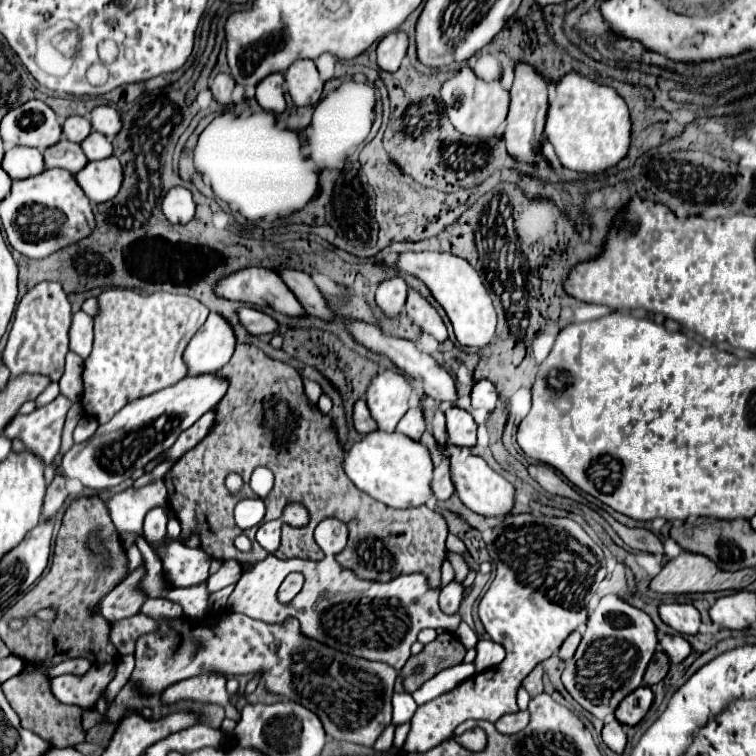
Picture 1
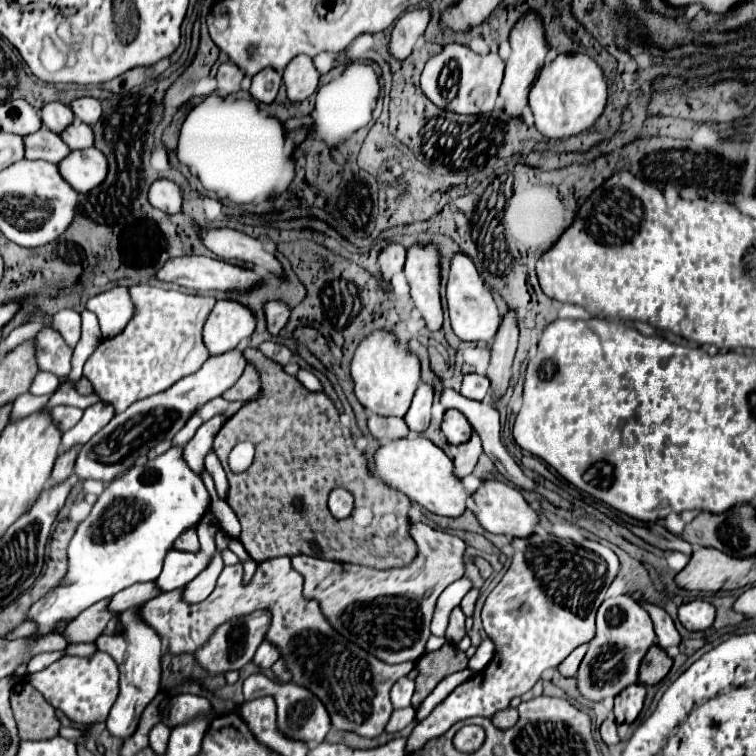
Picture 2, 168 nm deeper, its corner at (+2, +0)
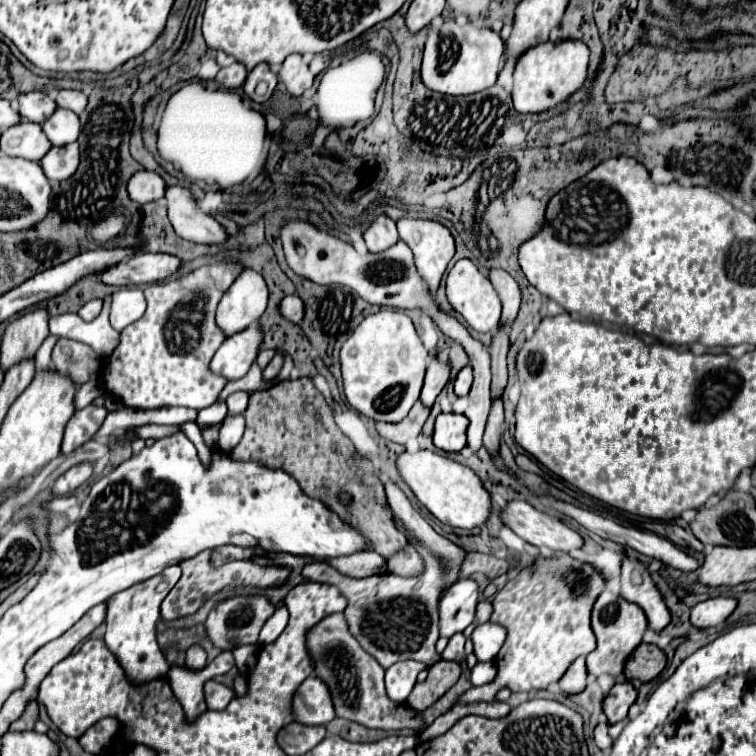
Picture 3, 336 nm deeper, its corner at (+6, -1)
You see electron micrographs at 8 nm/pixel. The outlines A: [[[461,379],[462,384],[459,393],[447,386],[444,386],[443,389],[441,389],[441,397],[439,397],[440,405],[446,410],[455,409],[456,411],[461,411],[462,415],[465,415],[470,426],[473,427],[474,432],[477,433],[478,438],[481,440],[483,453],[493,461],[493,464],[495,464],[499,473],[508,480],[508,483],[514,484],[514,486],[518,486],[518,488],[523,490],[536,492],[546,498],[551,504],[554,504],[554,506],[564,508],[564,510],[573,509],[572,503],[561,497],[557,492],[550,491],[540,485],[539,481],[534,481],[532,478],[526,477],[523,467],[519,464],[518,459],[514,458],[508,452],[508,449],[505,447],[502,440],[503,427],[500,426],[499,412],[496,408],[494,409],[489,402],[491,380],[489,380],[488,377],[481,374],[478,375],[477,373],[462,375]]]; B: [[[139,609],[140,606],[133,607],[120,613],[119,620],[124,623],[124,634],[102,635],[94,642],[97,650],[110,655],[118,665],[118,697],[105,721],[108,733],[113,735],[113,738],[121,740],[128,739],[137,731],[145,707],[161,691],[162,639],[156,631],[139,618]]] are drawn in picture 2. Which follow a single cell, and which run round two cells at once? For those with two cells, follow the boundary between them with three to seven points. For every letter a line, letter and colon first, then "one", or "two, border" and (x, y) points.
A: two, border (459, 392), (472, 400), (488, 399)
B: one

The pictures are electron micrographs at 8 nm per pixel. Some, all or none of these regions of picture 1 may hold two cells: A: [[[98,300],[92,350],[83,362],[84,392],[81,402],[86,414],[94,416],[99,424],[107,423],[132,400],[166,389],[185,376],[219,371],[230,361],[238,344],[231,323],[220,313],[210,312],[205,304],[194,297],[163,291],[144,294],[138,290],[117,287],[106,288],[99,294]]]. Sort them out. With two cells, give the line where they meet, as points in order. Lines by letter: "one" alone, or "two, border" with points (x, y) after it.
A: two, border (210, 312), (204, 323), (186, 344), (183, 351), (183, 361), (187, 367), (188, 375)

